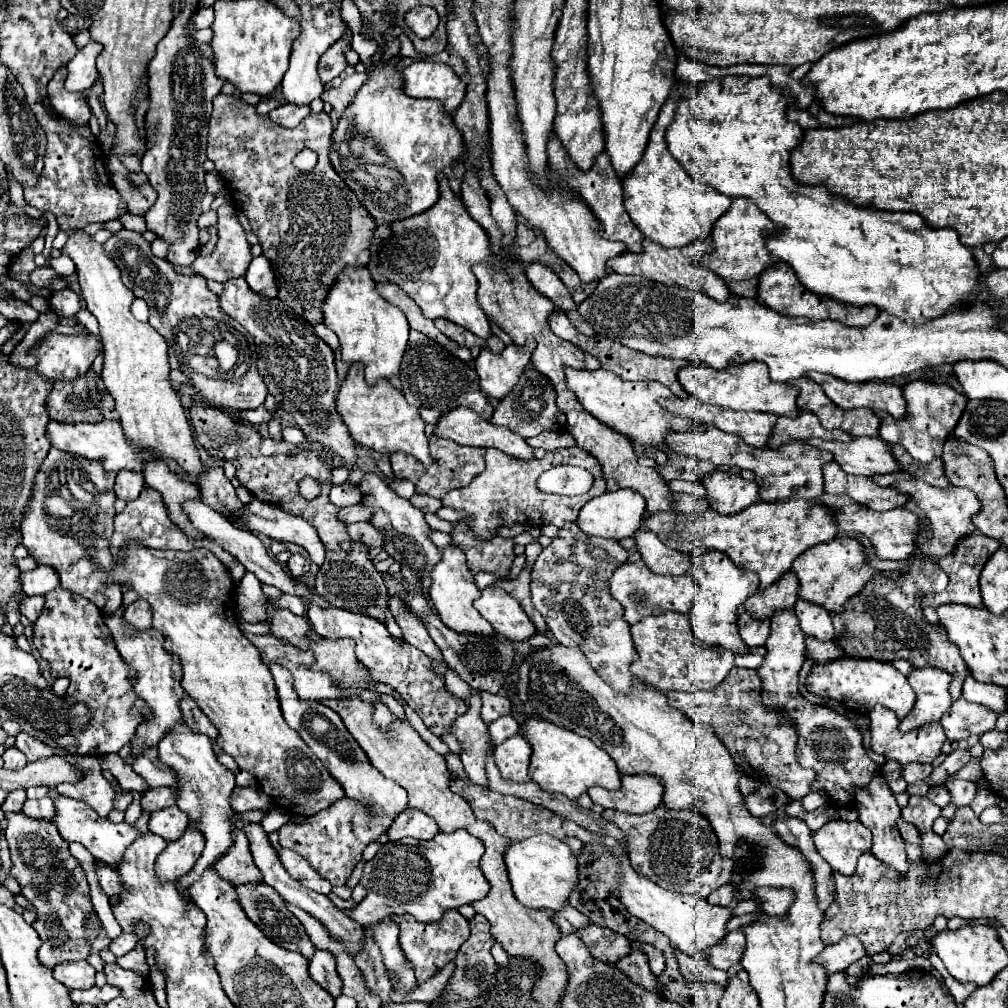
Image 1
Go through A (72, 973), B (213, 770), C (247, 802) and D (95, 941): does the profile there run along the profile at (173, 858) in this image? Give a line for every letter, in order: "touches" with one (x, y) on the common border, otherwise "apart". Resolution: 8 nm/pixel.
A: apart
B: touches (200, 853)
C: apart
D: apart

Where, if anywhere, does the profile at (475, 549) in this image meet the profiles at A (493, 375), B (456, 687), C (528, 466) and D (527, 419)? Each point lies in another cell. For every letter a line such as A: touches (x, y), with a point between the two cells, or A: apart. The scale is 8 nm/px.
A: apart
B: apart
C: touches (477, 534)
D: apart

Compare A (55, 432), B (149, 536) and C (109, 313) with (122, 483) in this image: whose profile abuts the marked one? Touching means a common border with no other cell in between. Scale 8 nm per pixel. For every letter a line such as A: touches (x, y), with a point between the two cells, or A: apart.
A: touches (129, 469)
B: touches (137, 496)
C: touches (143, 477)

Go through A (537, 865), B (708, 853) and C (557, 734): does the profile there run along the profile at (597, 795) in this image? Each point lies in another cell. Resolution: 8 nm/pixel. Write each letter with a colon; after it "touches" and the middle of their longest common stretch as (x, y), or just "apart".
A: apart
B: touches (633, 813)
C: touches (605, 788)

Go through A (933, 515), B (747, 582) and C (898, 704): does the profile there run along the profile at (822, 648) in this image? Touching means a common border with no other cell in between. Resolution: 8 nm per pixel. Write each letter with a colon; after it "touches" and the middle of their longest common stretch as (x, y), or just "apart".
A: apart
B: apart
C: touches (831, 660)

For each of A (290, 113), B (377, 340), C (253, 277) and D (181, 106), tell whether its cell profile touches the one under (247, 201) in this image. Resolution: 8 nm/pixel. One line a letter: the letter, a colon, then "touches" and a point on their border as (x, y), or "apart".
A: touches (285, 126)
B: touches (333, 283)
C: touches (274, 273)
D: touches (208, 124)

